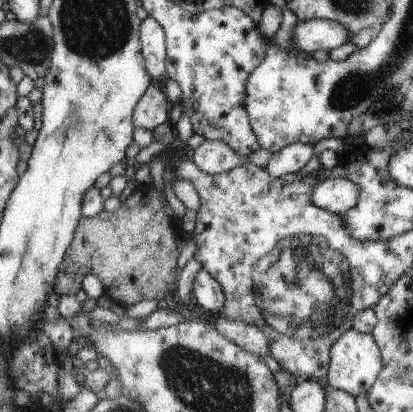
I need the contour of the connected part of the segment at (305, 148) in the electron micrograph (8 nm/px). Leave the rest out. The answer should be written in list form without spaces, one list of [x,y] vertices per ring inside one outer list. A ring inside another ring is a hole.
[[[294,142],[277,151],[276,153],[273,153],[265,170],[275,178],[291,172],[293,174],[297,174],[299,169],[303,168],[303,166],[305,166],[309,160],[313,158],[313,156],[315,156],[313,143]]]

